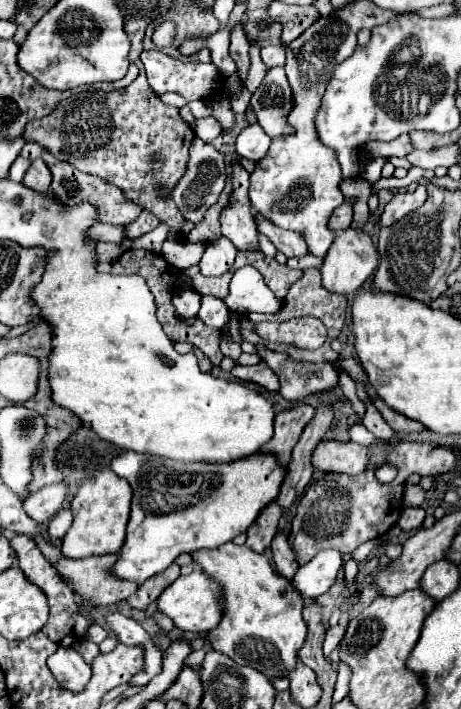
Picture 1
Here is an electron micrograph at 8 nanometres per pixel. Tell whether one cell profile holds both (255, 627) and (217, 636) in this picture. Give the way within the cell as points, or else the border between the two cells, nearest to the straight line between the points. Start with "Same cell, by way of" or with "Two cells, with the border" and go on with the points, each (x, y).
Same cell, by way of (236, 632)

